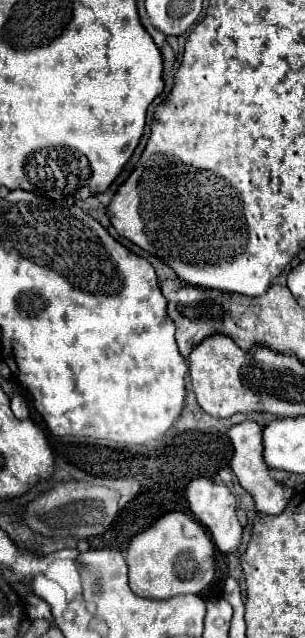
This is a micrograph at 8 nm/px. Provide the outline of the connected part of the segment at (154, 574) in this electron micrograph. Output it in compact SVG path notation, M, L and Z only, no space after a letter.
M171 511L159 519L159 527L135 535L129 543L129 587L139 597L167 599L185 593L201 593L215 575L215 545L207 531L189 515Z

